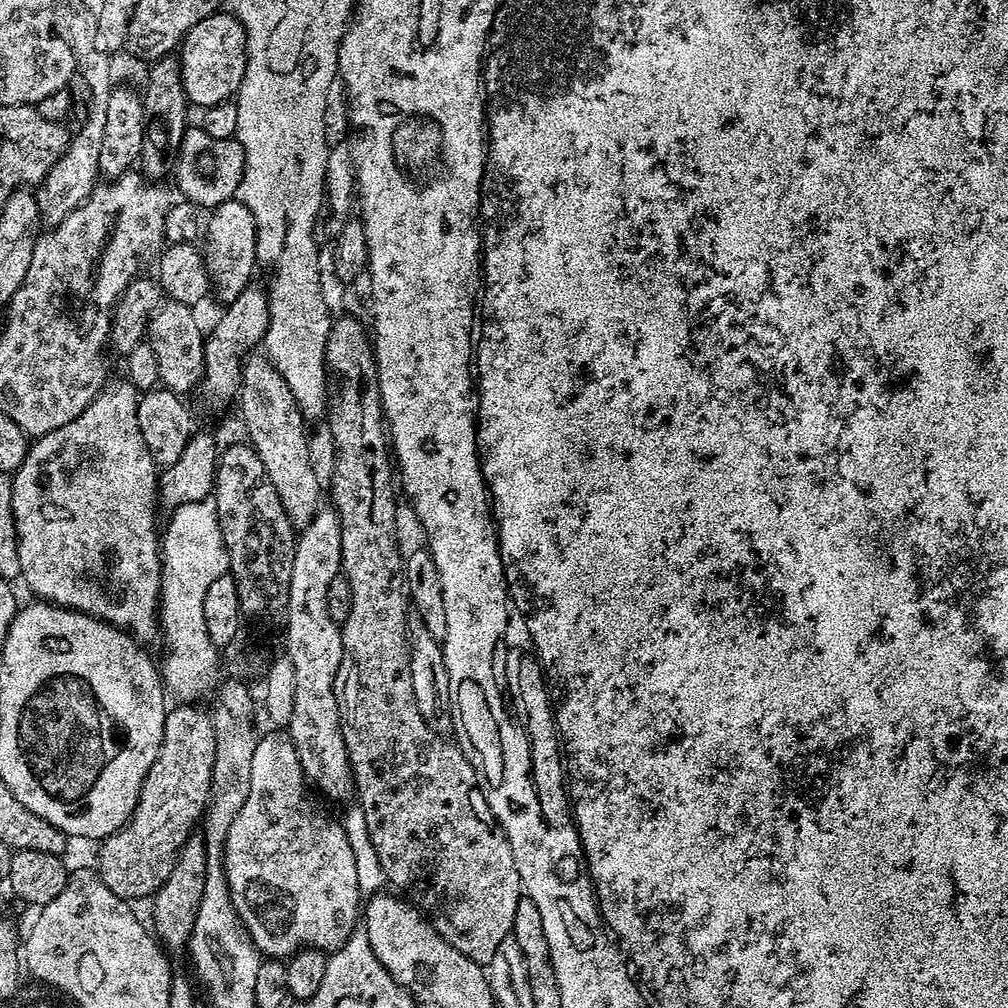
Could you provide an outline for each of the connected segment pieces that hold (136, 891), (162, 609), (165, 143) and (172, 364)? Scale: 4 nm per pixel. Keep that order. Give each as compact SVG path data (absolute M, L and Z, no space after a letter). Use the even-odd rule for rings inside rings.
M176 706L164 718L162 742L158 746L158 754L146 774L140 787L138 802L134 806L132 816L114 834L105 836L99 841L99 852L95 871L100 881L119 900L135 902L145 896L151 897L157 888L163 886L166 878L170 878L170 870L174 868L176 856L188 839L192 826L204 815L211 794L211 774L215 762L215 730L212 718L207 711L196 708L200 706Z
M207 498L202 501L186 502L185 505L180 505L170 512L168 516L168 529L163 529L162 532L162 559L160 562L160 598L158 601L158 628L159 631L164 631L164 664L162 660L162 683L169 693L172 692L177 696L177 701L180 702L196 702L200 695L204 692L204 684L208 684L212 680L212 675L216 672L216 649L210 642L210 636L206 634L206 622L202 618L202 601L206 598L206 590L210 590L210 582L214 582L214 578L222 578L228 571L228 552L224 549L222 542L222 530L218 526L218 514L216 513L216 501L212 498Z
M166 55L155 61L149 68L151 70L146 78L144 92L142 91L140 96L143 102L144 140L138 170L145 180L160 182L175 167L176 152L180 149L181 138L189 123L190 105L185 98L180 61L177 57Z
M173 300L161 303L160 307L148 317L146 343L158 358L160 384L177 394L185 394L195 389L204 376L205 333L200 333L200 324L191 307Z

